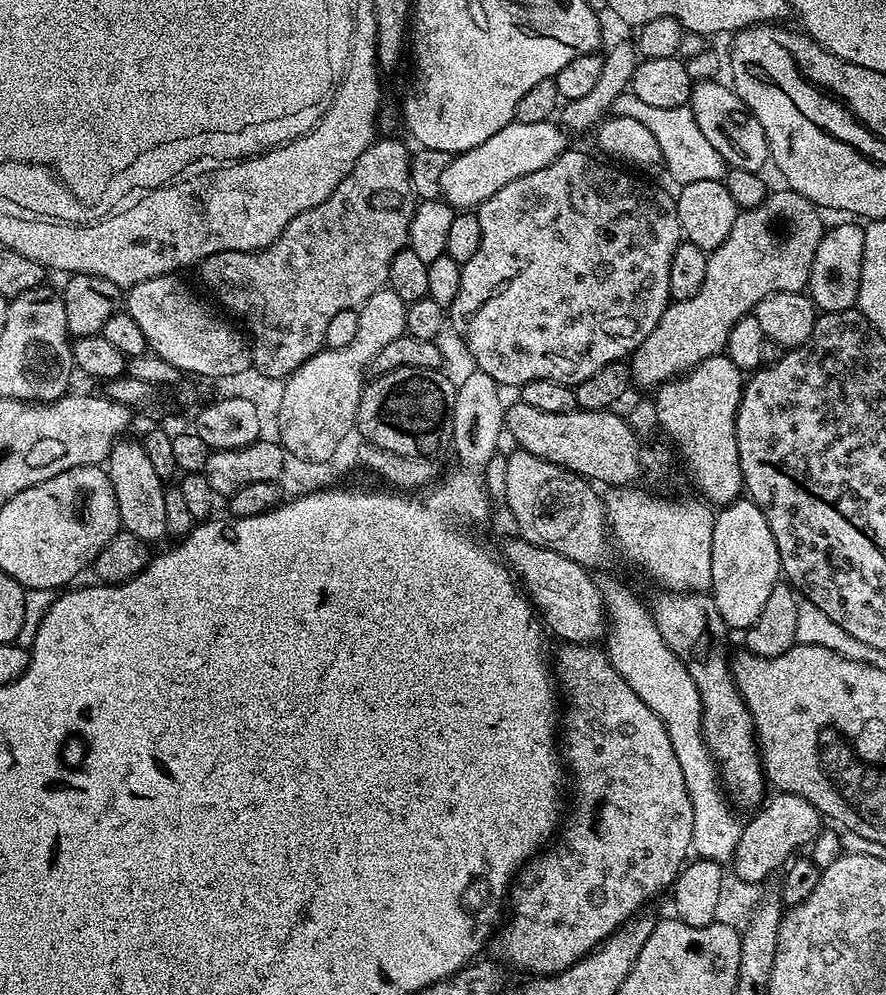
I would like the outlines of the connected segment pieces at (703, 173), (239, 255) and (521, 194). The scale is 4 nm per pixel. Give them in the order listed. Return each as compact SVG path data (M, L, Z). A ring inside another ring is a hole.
M625 94L612 103L611 111L617 116L634 118L634 122L642 122L642 126L646 126L646 130L654 134L655 140L658 141L663 171L668 171L677 180L677 185L711 180L723 181L726 165L722 154L718 154L718 150L714 150L714 146L710 146L709 140L702 135L698 122L694 122L691 107L662 110L662 106L650 106L634 94Z
M377 138L361 154L358 162L354 162L354 170L350 170L350 174L346 174L346 178L342 178L342 182L338 182L334 194L330 194L326 198L326 202L318 202L318 206L298 214L288 223L286 230L282 230L282 234L278 234L278 238L270 246L259 250L221 250L219 252L211 252L208 255L208 259L200 261L198 271L200 271L201 282L216 295L217 302L226 311L233 312L244 323L242 328L250 341L252 351L251 367L256 368L264 375L268 375L272 382L280 382L291 376L294 370L298 370L298 366L302 366L302 362L306 362L315 352L321 351L325 347L326 326L330 326L330 318L334 318L334 314L342 314L342 310L350 310L351 308L359 310L375 292L387 285L390 262L394 262L394 254L401 252L408 243L410 218L414 214L418 203L416 196L412 192L412 183L410 182L411 161L410 148L407 148L402 141Z
M565 150L548 166L507 183L502 190L498 190L493 197L481 204L476 212L478 222L482 222L482 242L478 245L474 258L470 258L470 262L466 262L460 269L458 298L454 298L452 303L450 320L464 328L468 352L476 363L473 365L479 371L490 374L490 378L494 378L505 389L519 390L526 382L539 380L553 380L573 386L582 383L584 379L590 378L590 374L602 370L602 366L631 357L646 338L646 334L650 334L650 330L658 326L658 318L662 318L669 306L670 262L674 262L674 250L678 250L682 242L676 197L671 191L663 192L652 184L635 180L631 171L619 172L618 169L611 168L616 166L600 160L595 160L584 152Z

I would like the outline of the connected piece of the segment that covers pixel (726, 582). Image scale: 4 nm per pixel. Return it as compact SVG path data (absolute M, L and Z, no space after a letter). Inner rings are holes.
M741 498L733 504L725 504L715 517L714 542L710 542L710 595L729 629L743 630L758 622L758 614L762 614L762 606L766 606L770 590L774 590L781 579L778 546L762 510L758 510L752 500Z

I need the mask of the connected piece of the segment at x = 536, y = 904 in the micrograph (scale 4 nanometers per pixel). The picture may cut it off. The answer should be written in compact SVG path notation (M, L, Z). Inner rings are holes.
M561 643L561 648L554 652L554 680L558 685L562 704L568 709L562 712L562 739L558 744L558 751L566 765L567 775L572 780L572 788L576 791L576 797L572 800L572 813L567 813L562 827L558 832L558 839L551 846L545 847L543 851L532 857L519 872L516 873L510 885L510 908L512 904L512 917L491 937L490 952L501 965L509 964L512 968L521 968L524 972L534 972L537 977L550 977L558 972L566 971L588 955L594 948L599 948L604 940L614 930L637 915L640 908L647 900L660 896L664 891L675 885L676 877L680 875L686 861L692 852L692 835L694 834L694 812L690 807L690 794L686 794L686 778L682 778L682 770L678 766L678 757L674 755L674 746L670 746L670 734L666 734L666 726L662 726L662 718L650 710L630 690L626 678L614 670L614 666L608 660L607 651L600 651L591 643L573 644Z

